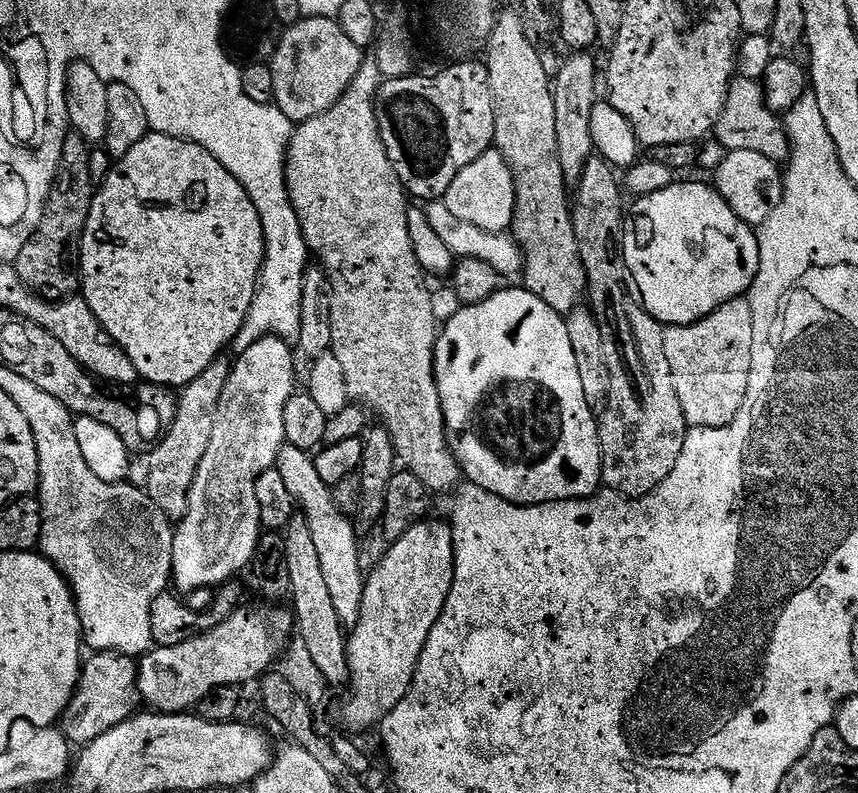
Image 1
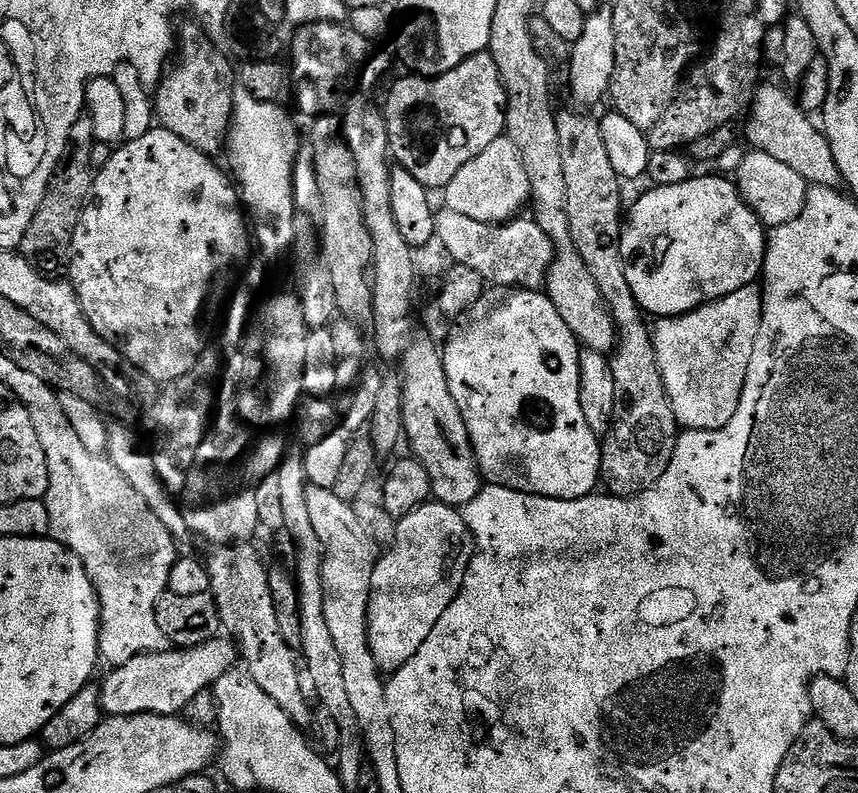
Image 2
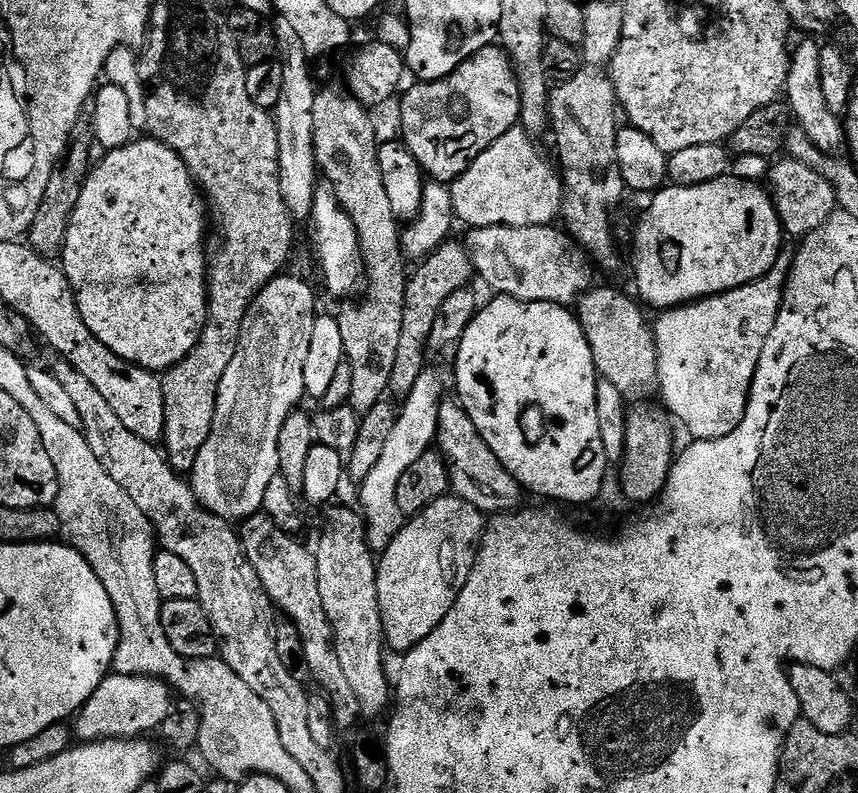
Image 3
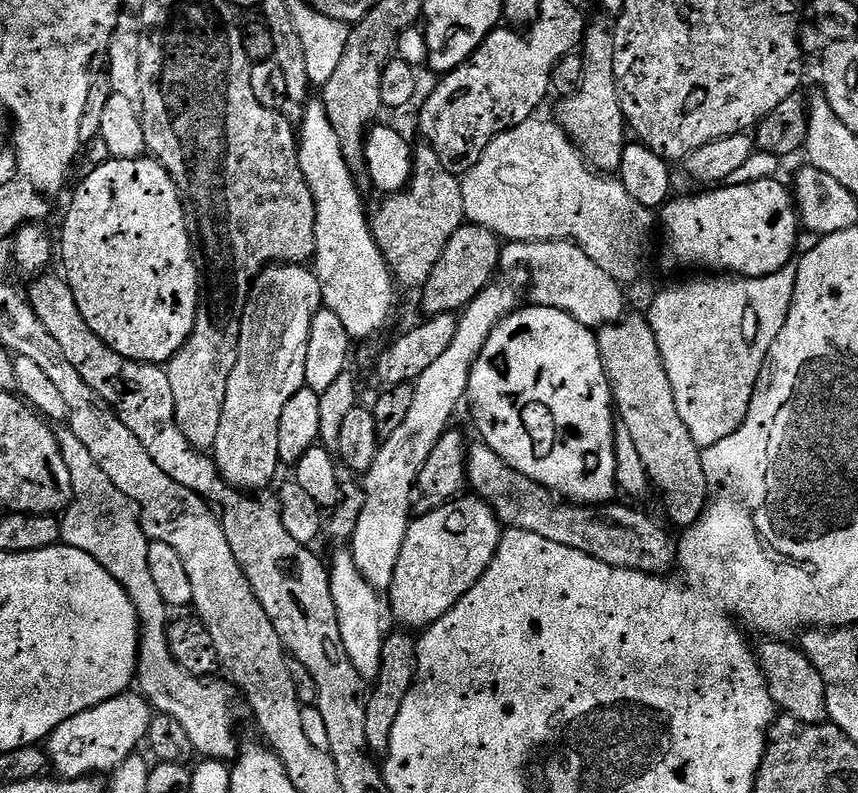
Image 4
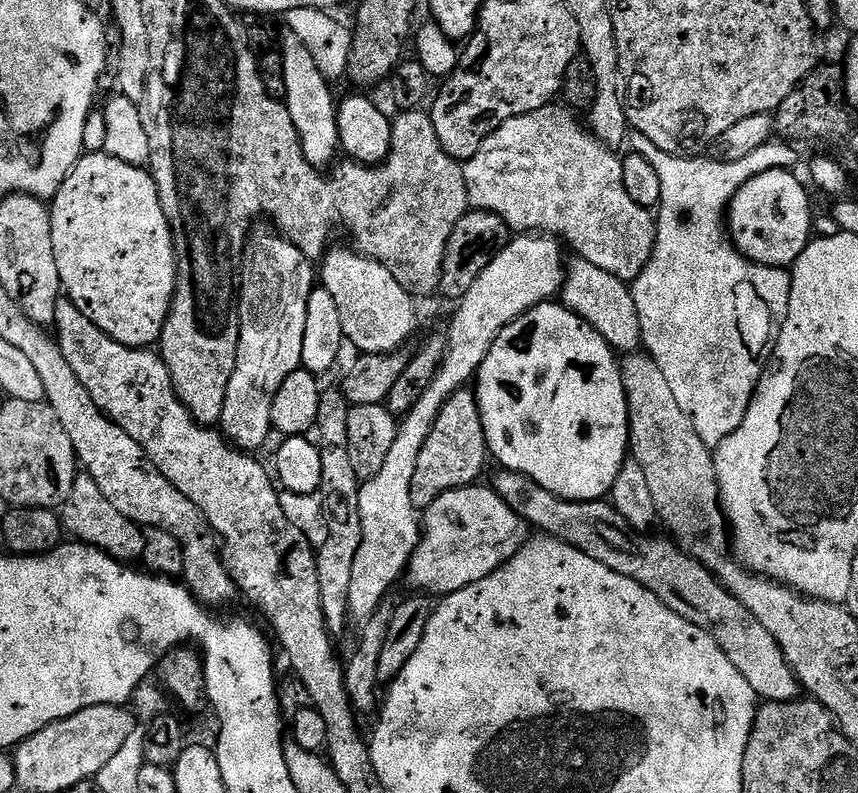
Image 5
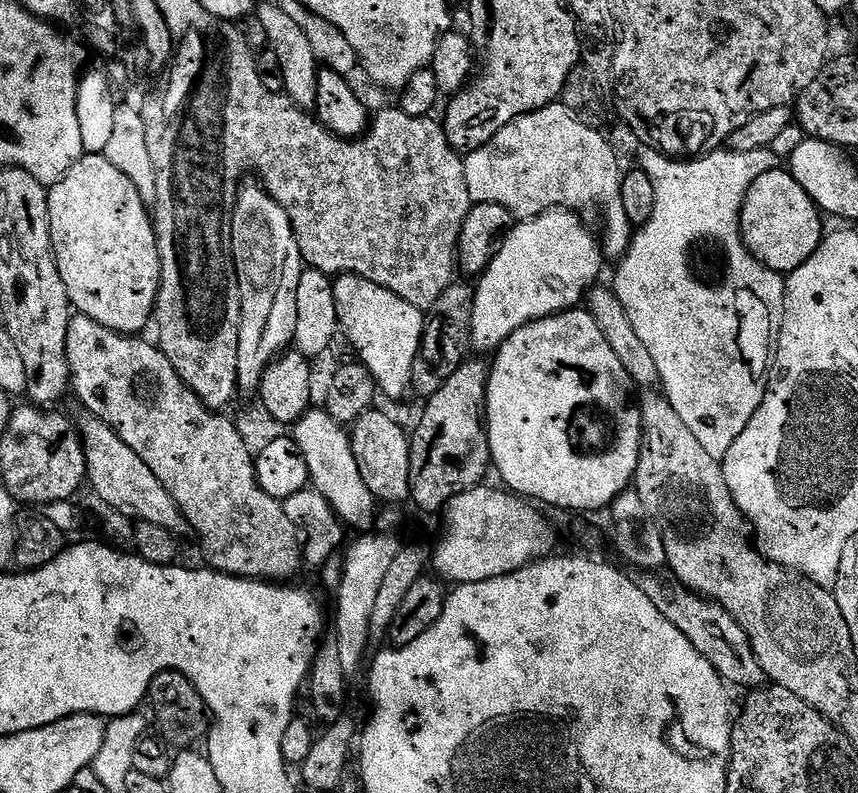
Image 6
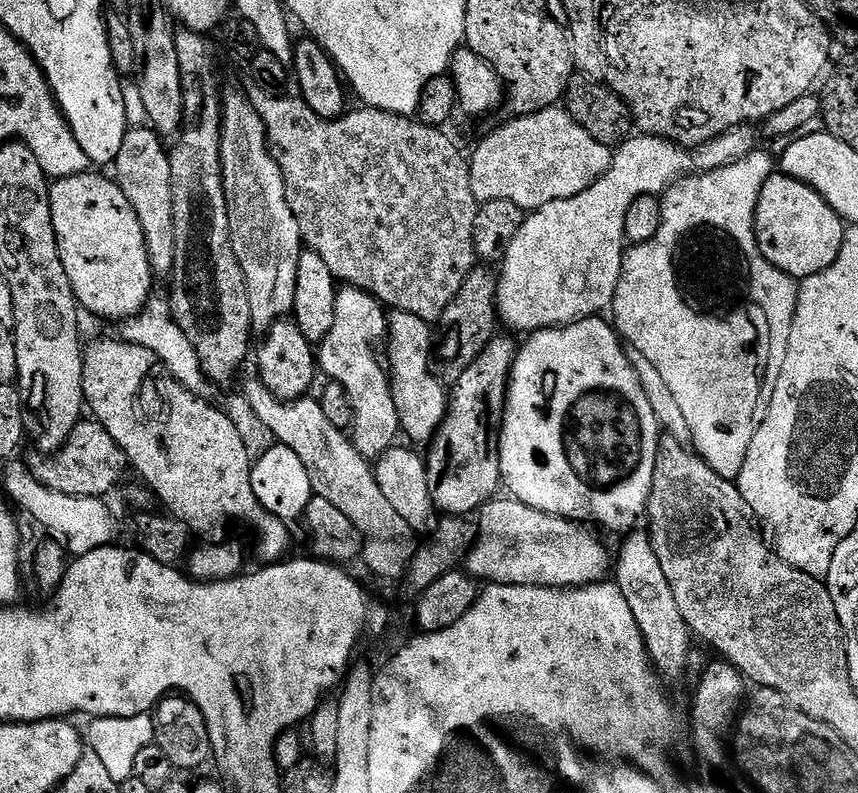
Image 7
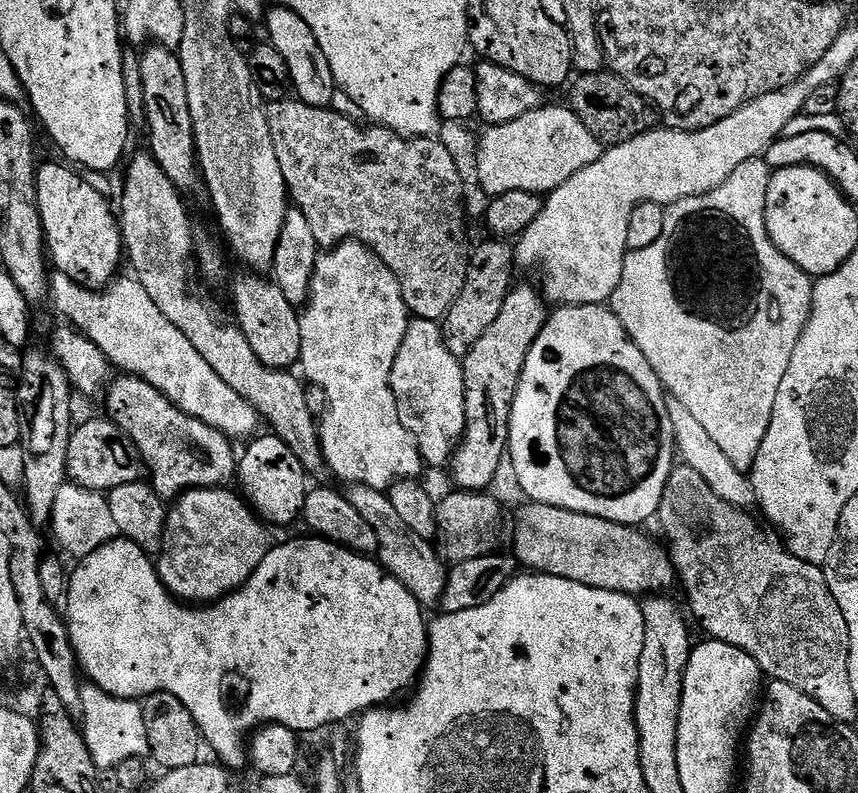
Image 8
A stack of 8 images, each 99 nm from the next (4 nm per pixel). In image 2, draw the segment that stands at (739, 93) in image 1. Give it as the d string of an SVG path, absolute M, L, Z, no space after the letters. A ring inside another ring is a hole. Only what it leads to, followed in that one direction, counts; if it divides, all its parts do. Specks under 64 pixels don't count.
M763 83L756 89L750 110L752 116L746 126L746 138L751 149L770 154L790 170L797 171L811 185L821 188L837 188L842 183L841 171L834 158L833 148L823 131L804 113L799 103L774 84Z

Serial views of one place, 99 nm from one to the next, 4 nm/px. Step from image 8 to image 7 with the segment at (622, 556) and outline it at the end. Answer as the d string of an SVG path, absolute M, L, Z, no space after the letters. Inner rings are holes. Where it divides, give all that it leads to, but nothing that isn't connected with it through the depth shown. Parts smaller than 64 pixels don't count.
M492 498L479 509L478 535L466 557L467 571L481 581L482 579L484 582L544 582L549 580L560 584L570 584L600 578L603 577L600 575L607 568L609 571L610 560L608 564L608 552L604 549L603 542L590 529L575 524L572 521L575 519L564 514L544 512L540 508L523 504L521 500L515 498L500 499Z

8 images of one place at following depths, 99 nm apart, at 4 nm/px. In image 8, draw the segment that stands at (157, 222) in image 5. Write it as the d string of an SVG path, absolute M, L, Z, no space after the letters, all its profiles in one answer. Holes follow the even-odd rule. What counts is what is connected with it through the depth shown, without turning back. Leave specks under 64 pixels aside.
M41 163L36 170L36 201L42 218L44 235L46 237L46 252L50 257L50 264L61 276L69 276L75 284L83 284L85 288L103 290L113 283L117 275L116 267L120 260L125 259L126 249L124 237L117 213L108 205L108 200L88 180L79 176L79 171L60 164Z

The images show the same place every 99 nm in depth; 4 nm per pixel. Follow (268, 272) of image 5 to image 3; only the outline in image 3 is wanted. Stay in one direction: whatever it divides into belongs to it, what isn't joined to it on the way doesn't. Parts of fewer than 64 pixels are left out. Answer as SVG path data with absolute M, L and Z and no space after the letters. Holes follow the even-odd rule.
M281 274L269 282L254 298L242 322L242 334L238 350L222 382L218 386L218 402L214 410L214 426L210 438L198 454L190 473L192 492L208 512L229 522L243 522L263 509L266 486L280 475L278 462L278 434L282 422L291 412L297 411L300 399L305 399L302 370L306 370L306 353L310 350L310 334L314 334L314 322L318 315L316 296L304 280Z

